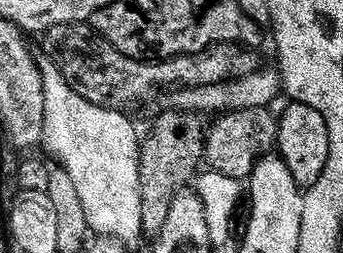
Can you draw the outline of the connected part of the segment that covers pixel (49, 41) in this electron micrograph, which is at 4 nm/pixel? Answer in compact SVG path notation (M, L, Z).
M80 22L52 26L40 35L39 41L40 49L53 61L55 68L59 68L67 84L71 84L83 100L105 110L124 111L129 108L125 106L135 105L164 86L218 86L231 79L256 74L263 66L260 56L256 54L258 51L251 46L242 46L240 42L220 42L203 48L203 52L198 54L184 54L178 58L128 58L97 33L92 25Z

